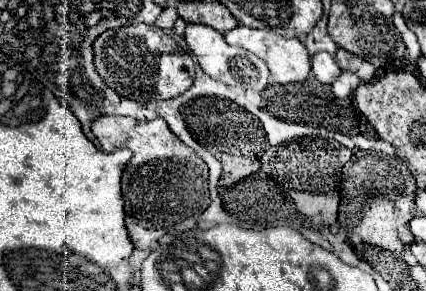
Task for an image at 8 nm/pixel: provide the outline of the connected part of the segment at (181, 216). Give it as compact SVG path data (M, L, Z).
M101 115L93 121L91 131L105 153L123 147L131 149L133 153L131 161L123 171L121 189L123 189L125 213L131 215L137 225L169 233L195 229L201 213L209 205L207 165L199 155L195 155L193 149L181 143L175 133L171 133L165 119L157 117L151 121L137 121L131 117Z

